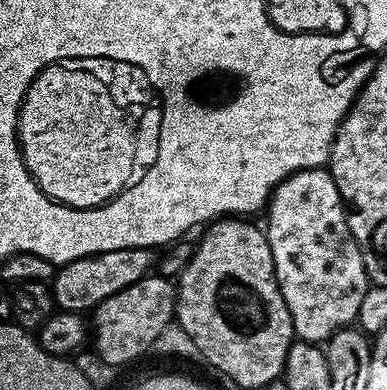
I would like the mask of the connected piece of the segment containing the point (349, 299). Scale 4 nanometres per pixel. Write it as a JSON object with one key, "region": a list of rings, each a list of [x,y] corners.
{"region":[[[324,167],[299,169],[272,190],[267,213],[266,236],[276,268],[276,282],[290,311],[293,334],[302,341],[324,343],[341,327],[351,326],[359,318],[362,295],[370,288],[369,266],[364,264],[362,246],[350,231],[348,211],[331,172]]]}

